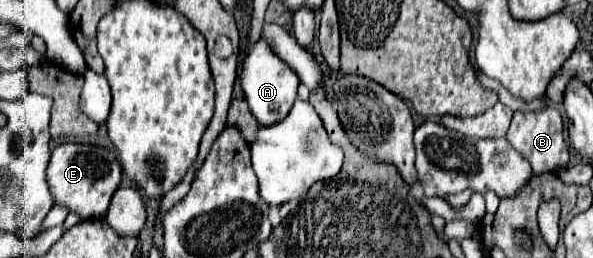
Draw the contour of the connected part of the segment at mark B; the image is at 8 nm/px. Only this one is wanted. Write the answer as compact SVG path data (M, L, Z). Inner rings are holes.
M544 107L540 111L516 111L506 133L506 139L522 157L528 159L534 175L556 173L558 169L568 167L570 163L570 151L562 131L562 117L554 107Z

